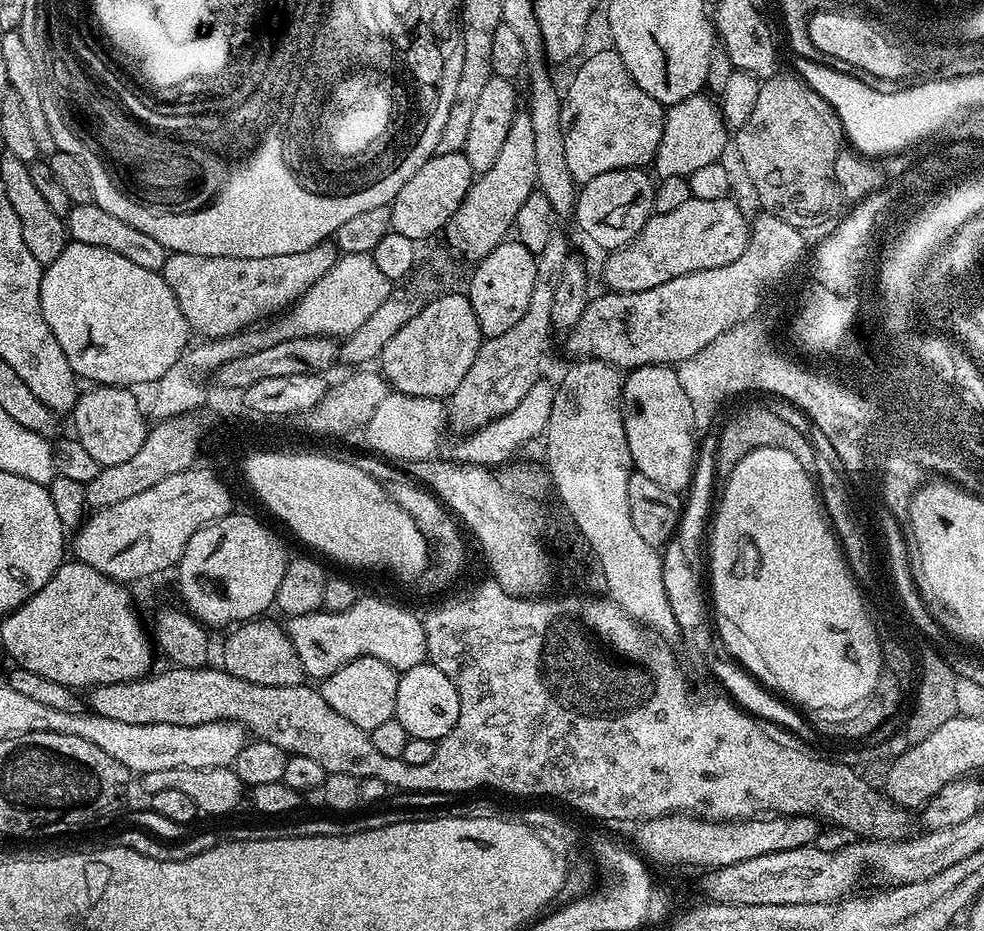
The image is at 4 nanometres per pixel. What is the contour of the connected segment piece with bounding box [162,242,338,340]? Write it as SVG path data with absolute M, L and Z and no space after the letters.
M332 242L310 246L310 250L298 254L274 254L274 258L222 258L173 252L164 257L162 275L170 290L174 290L174 298L178 298L189 329L200 338L216 340L263 321L260 319L271 312L283 313L327 274L337 259L338 249Z

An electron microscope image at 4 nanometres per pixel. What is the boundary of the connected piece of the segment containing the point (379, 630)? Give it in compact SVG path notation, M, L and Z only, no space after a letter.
M361 595L350 610L311 612L291 617L287 623L286 631L302 662L304 675L311 679L313 676L316 682L322 682L343 664L363 656L378 658L378 662L386 662L397 673L425 663L428 658L423 619L408 608L399 608L376 596Z

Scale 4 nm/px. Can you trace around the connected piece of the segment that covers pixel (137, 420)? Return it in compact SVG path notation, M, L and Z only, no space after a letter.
M92 386L89 389L89 392L79 393L76 407L70 413L72 424L76 427L75 439L86 448L94 461L105 468L127 462L145 442L150 429L149 421L138 412L128 386Z

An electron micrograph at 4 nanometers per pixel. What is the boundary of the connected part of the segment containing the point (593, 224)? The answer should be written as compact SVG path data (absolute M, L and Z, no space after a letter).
M623 168L583 181L576 193L574 221L598 247L603 250L621 248L644 229L656 207L656 184L648 174L643 168Z

